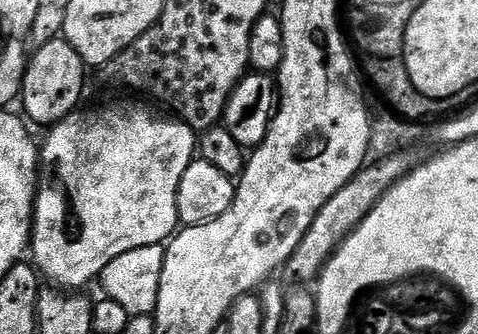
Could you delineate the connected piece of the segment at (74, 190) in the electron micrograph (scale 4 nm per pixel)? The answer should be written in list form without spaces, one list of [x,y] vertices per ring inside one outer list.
[[[110,104],[107,108],[94,108],[91,112],[75,110],[60,124],[49,129],[50,137],[40,144],[40,159],[38,162],[38,194],[34,198],[34,223],[32,225],[32,264],[43,277],[51,280],[58,290],[82,290],[85,284],[90,284],[101,277],[102,271],[114,258],[125,251],[138,250],[153,244],[165,245],[175,232],[179,231],[180,221],[176,194],[180,186],[180,178],[184,178],[184,170],[196,158],[196,133],[177,118],[169,115],[157,116],[149,112],[142,104]]]

